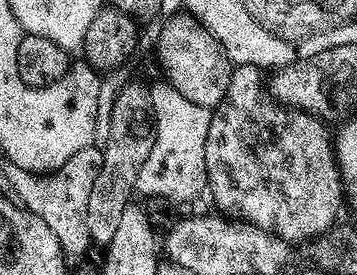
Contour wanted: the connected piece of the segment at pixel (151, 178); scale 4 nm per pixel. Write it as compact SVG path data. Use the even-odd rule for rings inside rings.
M168 84L151 87L149 91L151 119L159 131L157 143L149 161L144 161L137 173L134 190L140 196L161 196L182 205L201 191L205 177L205 139L211 124L212 110L206 104L193 105L185 101Z

